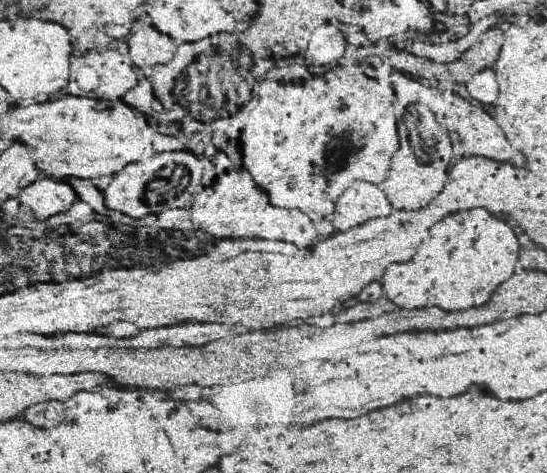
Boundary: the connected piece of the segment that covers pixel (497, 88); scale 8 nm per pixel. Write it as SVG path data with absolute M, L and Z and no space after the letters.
M493 68L475 74L467 84L467 96L481 106L497 106L499 94L501 94L501 80Z

